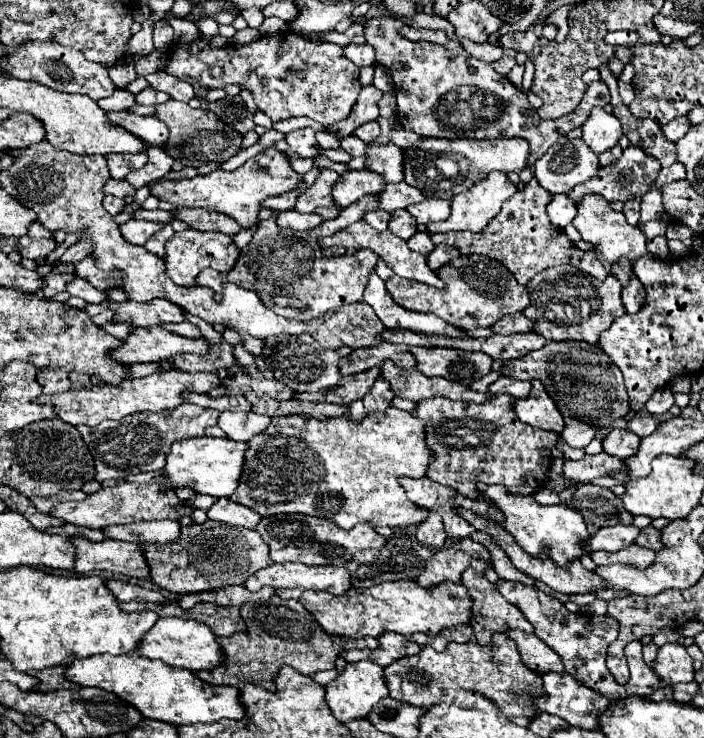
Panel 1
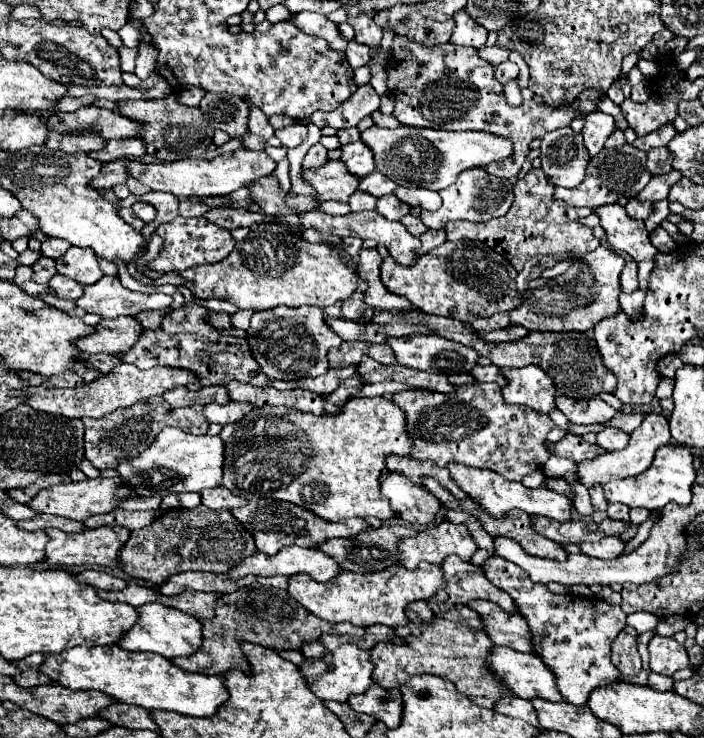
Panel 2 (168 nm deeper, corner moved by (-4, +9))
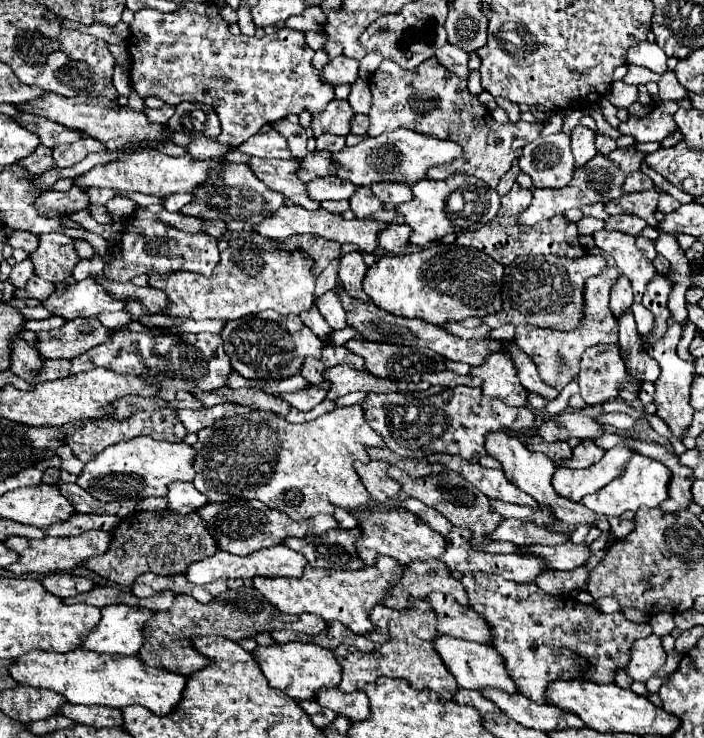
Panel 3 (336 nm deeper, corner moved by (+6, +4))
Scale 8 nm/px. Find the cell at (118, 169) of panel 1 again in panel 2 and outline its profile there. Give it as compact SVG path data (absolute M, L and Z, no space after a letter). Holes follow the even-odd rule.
M132 138L132 140L108 140L106 148L92 152L92 158L100 160L100 162L112 162L118 158L136 160L144 154L146 154L144 142L140 142L140 138Z

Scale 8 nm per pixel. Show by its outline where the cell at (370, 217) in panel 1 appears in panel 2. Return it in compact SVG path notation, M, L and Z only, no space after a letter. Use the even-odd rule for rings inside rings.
M362 190L352 194L352 200L348 202L352 210L376 210L376 198L372 198L370 194L364 194Z

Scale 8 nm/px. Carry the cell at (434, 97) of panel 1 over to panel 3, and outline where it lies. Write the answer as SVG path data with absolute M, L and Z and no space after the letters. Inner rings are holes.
M436 57L420 63L416 71L404 71L394 61L384 59L370 77L368 87L372 93L368 137L404 127L416 133L442 135L442 139L450 139L462 147L462 157L452 159L442 167L430 167L430 171L426 171L426 179L446 179L452 173L468 173L496 189L500 177L514 163L514 151L524 147L528 141L534 141L542 131L542 125L526 121L498 125L478 97L466 89L466 83L456 75L450 75L450 71L446 71Z

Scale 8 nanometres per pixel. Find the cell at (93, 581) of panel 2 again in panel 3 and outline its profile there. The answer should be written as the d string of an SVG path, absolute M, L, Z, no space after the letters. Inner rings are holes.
M52 573L52 575L46 575L42 581L42 587L56 595L56 597L74 597L76 593L86 593L94 587L94 583L86 577L76 577L72 573Z

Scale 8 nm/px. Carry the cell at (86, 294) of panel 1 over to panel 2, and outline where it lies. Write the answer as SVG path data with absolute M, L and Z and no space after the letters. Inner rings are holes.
M56 274L48 284L58 294L58 298L76 300L80 298L80 294L84 294L84 286L80 286L78 282L72 282L70 278L60 278L60 274Z

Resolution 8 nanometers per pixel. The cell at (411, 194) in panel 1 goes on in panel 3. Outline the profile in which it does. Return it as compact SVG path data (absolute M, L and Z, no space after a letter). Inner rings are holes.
M326 175L322 179L314 179L310 183L306 183L306 195L314 201L326 201L326 199L348 199L350 195L354 195L356 185L336 179L334 175Z

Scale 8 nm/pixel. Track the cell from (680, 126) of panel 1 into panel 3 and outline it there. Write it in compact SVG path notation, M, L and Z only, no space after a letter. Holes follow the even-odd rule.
M624 147L624 149L614 149L612 153L606 155L610 161L614 161L616 165L620 165L620 169L624 171L626 177L630 177L636 169L640 169L640 161L644 159L644 153L636 151L636 147Z

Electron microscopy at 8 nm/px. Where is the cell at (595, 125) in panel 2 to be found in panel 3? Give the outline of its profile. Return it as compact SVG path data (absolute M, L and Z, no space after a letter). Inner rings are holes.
M578 125L570 137L572 137L572 153L576 159L576 167L582 167L586 161L590 161L596 155L596 147L594 147L596 133Z

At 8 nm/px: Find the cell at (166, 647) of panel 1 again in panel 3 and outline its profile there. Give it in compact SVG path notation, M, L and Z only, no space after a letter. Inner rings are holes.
M118 603L102 607L100 615L102 619L98 621L98 627L94 627L90 635L86 635L82 647L96 653L138 655L144 643L142 627L154 615L154 611Z

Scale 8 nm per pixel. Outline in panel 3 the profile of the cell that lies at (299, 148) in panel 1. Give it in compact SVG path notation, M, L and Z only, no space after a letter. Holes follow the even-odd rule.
M274 129L268 133L258 133L258 135L250 137L238 149L246 155L254 155L254 157L262 157L262 159L270 159L270 157L292 159L292 153L288 149L286 139L280 133L276 133Z

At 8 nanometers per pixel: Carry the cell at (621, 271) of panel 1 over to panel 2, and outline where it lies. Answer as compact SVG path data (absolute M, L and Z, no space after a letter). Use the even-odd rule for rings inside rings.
M628 262L622 276L620 276L620 282L622 282L622 292L632 292L638 288L638 282L636 282L636 262Z

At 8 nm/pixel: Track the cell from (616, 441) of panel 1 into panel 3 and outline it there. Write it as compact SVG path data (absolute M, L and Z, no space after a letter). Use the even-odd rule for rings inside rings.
M584 439L580 441L578 447L572 449L572 457L566 459L564 463L562 461L554 461L556 467L564 465L564 467L572 467L572 469L584 469L584 467L590 467L594 463L598 463L602 459L602 449L598 449L590 439Z

